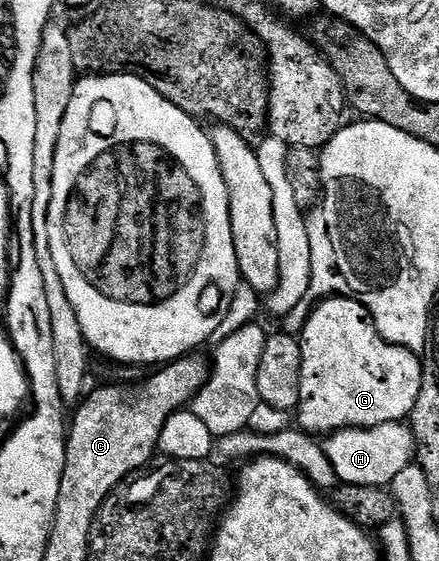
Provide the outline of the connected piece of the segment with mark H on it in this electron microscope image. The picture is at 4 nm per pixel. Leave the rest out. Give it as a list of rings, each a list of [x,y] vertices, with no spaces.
[[[403,421],[385,423],[368,429],[339,429],[326,438],[325,448],[329,455],[329,463],[333,463],[336,478],[344,485],[382,485],[390,486],[397,471],[405,471],[405,467],[412,464],[417,457],[417,442],[411,433],[410,424]]]

